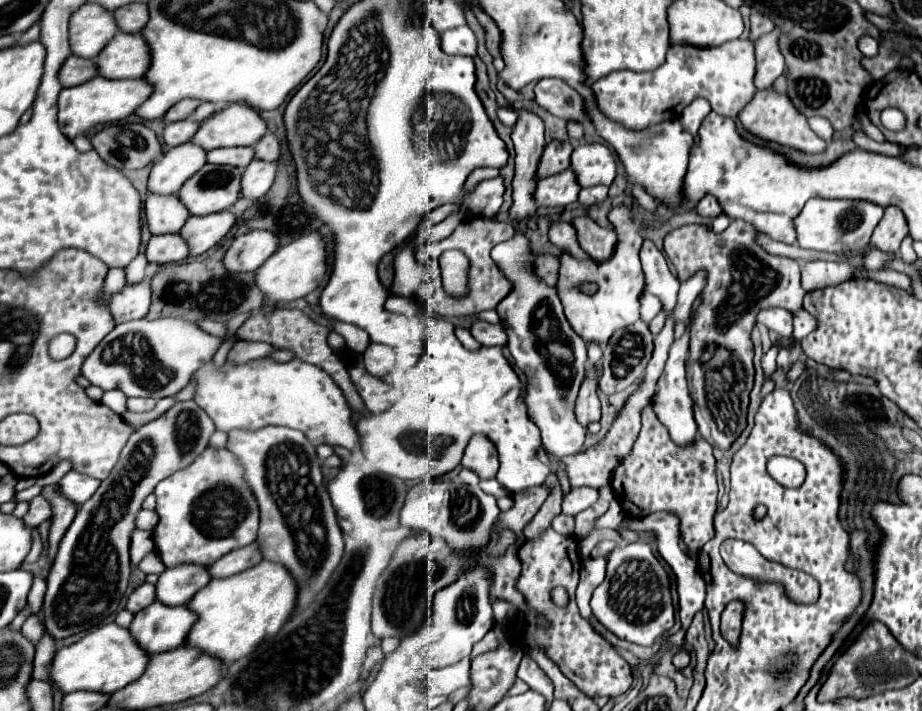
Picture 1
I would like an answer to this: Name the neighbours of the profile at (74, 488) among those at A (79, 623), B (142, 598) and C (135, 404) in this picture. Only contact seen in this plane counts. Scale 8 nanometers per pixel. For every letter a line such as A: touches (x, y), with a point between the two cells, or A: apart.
A: touches (92, 495)
B: apart
C: apart

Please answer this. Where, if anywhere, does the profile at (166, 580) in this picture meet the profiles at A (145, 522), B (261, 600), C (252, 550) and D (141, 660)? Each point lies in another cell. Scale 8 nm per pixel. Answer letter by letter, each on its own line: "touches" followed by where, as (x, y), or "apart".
A: apart
B: touches (198, 591)
C: touches (210, 573)
D: apart

